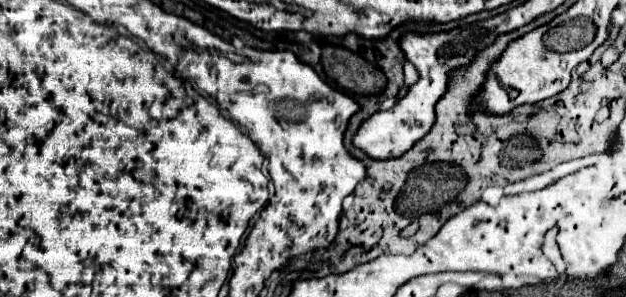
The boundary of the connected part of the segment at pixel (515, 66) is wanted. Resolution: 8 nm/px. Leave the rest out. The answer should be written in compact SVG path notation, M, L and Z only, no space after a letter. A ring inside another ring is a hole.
M541 25L539 29L533 29L507 45L507 49L501 53L501 57L491 65L491 71L495 75L491 75L491 73L487 75L483 89L471 101L471 109L479 107L487 115L505 115L523 103L537 103L541 99L553 97L571 83L573 69L581 61L587 61L593 55L593 51L599 47L599 45L593 45L593 41L591 41L591 45L587 45L575 53L547 51L541 43L541 37L547 29L549 29L549 25L547 27ZM491 77L495 77L495 79L491 79Z

